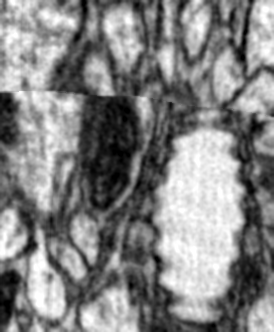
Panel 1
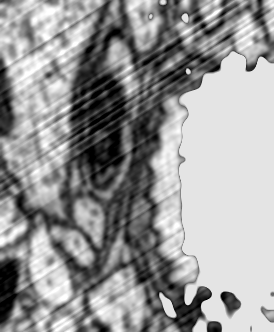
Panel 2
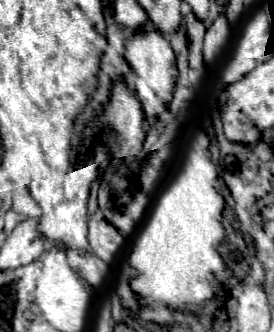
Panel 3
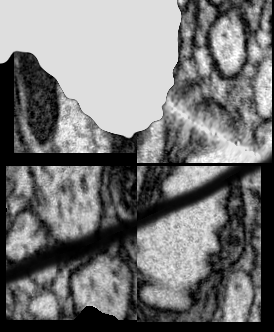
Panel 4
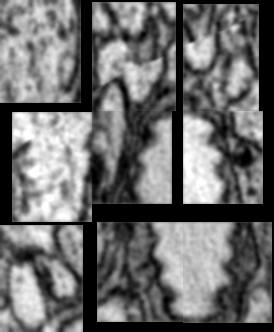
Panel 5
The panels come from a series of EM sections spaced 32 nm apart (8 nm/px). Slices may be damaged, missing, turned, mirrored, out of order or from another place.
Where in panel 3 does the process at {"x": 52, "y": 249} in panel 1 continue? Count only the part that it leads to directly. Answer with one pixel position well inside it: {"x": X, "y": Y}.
{"x": 93, "y": 269}

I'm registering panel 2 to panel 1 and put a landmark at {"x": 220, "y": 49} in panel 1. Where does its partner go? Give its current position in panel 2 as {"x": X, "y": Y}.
{"x": 238, "y": 16}

